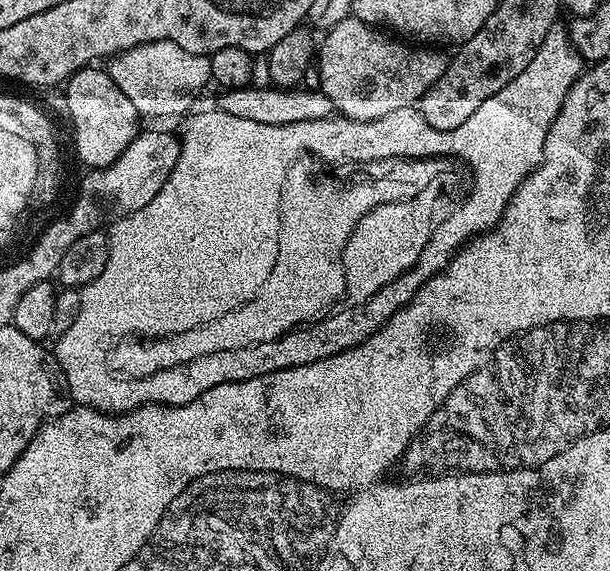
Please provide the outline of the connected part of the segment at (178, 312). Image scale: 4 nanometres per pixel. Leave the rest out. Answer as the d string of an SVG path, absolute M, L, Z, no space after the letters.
M554 26L547 38L543 38L543 46L539 46L527 70L523 70L519 78L507 82L499 94L491 94L488 104L475 110L475 114L471 114L471 118L455 130L435 130L435 126L427 126L420 111L413 106L391 110L391 114L378 120L347 120L340 114L334 114L327 120L287 122L287 126L250 122L220 110L195 113L186 122L185 129L179 132L179 162L175 162L171 178L163 182L163 190L159 190L159 194L155 194L143 210L135 210L135 214L108 225L107 266L95 282L80 289L79 314L67 332L56 337L55 355L67 378L72 403L110 414L130 412L145 404L164 404L174 408L199 398L199 394L211 390L211 386L223 386L227 382L239 382L284 368L307 366L362 344L408 300L412 300L422 284L436 272L442 272L449 264L449 257L454 256L461 245L499 223L513 191L532 174L534 168L541 165L547 134L582 71L583 61L569 40L568 31Z

